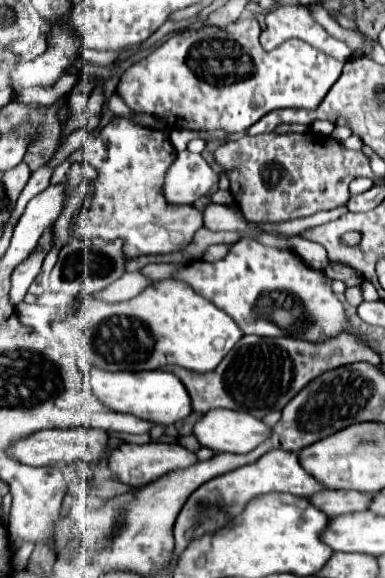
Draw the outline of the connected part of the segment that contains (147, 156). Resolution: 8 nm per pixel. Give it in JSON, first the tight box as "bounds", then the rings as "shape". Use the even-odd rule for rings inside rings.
{"bounds":[74,118,202,258],"shape":[[[116,118],[108,126],[104,126],[94,136],[94,148],[92,154],[88,156],[88,162],[98,170],[94,194],[92,198],[86,198],[78,218],[74,220],[74,236],[106,240],[120,238],[124,242],[126,258],[136,258],[142,254],[168,254],[186,248],[192,242],[196,230],[202,228],[202,212],[198,212],[194,206],[174,206],[164,200],[162,196],[164,174],[168,166],[174,162],[174,158],[176,150],[170,144],[166,132],[132,124],[126,118]]]}

